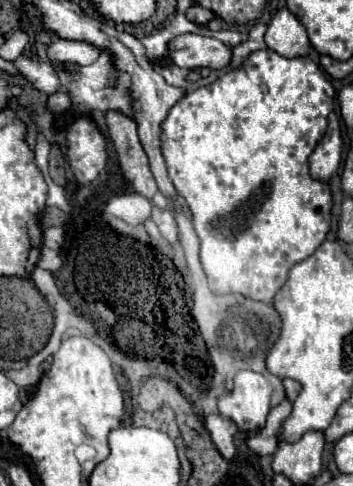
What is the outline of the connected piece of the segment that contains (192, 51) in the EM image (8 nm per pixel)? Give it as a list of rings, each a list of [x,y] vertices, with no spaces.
[[[182,33],[170,41],[168,57],[182,69],[222,69],[230,61],[230,47],[214,37]]]

